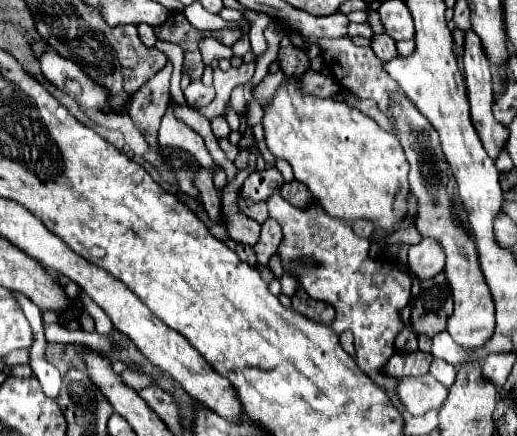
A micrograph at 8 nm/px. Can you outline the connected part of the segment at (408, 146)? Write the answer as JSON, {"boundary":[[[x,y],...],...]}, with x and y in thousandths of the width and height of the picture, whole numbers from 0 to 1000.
{"boundary":[[[766,218],[754,278],[766,291],[766,314],[774,319],[793,374],[793,433],[809,456],[809,493],[801,502],[801,516],[812,539],[836,539],[851,548],[863,576],[863,635],[878,677],[878,718],[867,732],[867,764],[897,805],[917,810],[932,800],[956,764],[956,690],[928,622],[921,562],[874,484],[874,456],[863,438],[870,397],[855,337],[847,328],[847,310],[828,273],[820,273],[820,264],[801,250],[785,218]]]}

